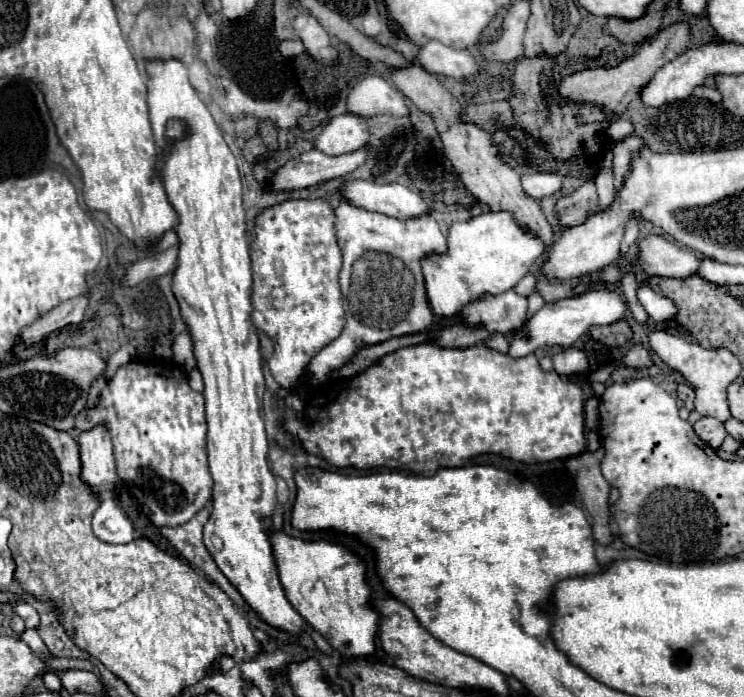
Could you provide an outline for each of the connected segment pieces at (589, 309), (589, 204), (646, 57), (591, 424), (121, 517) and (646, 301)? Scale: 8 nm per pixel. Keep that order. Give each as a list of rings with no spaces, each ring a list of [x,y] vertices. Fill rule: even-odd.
[[[604,288],[604,290],[588,290],[578,298],[564,298],[556,302],[546,302],[522,328],[522,336],[514,334],[510,340],[510,356],[524,358],[532,354],[540,346],[562,346],[570,348],[590,326],[606,326],[622,320],[626,310],[626,300],[622,298],[618,288]]]
[[[592,176],[586,178],[586,182],[578,190],[558,198],[554,210],[556,210],[556,222],[562,228],[572,228],[572,226],[584,224],[592,214],[596,214],[600,210],[594,178]]]
[[[676,22],[664,28],[658,36],[654,36],[646,44],[642,44],[630,58],[624,58],[618,66],[588,68],[564,78],[560,84],[560,98],[562,100],[570,98],[572,102],[596,102],[612,114],[622,114],[628,102],[636,98],[636,90],[640,90],[640,86],[644,86],[644,82],[648,82],[648,78],[652,78],[652,74],[660,66],[664,66],[664,62],[670,62],[672,58],[686,52],[690,48],[690,42],[692,42],[690,26],[686,22]]]
[[[596,396],[588,398],[584,404],[586,426],[588,426],[588,430],[594,430],[594,432],[598,432],[598,404],[600,404],[600,400]]]
[[[110,494],[102,496],[100,506],[92,516],[92,532],[96,538],[108,544],[126,544],[134,540],[134,528],[130,518]]]
[[[642,284],[636,290],[636,298],[638,298],[638,302],[644,306],[644,310],[648,312],[648,316],[654,322],[672,320],[678,314],[678,306],[670,298],[666,298],[664,294],[660,294],[654,288],[650,288],[648,284]]]

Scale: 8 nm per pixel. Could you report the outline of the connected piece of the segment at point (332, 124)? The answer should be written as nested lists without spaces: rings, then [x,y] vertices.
[[[344,114],[330,118],[326,128],[316,138],[314,148],[328,156],[340,156],[356,152],[366,144],[366,140],[368,140],[368,126],[358,116]]]

